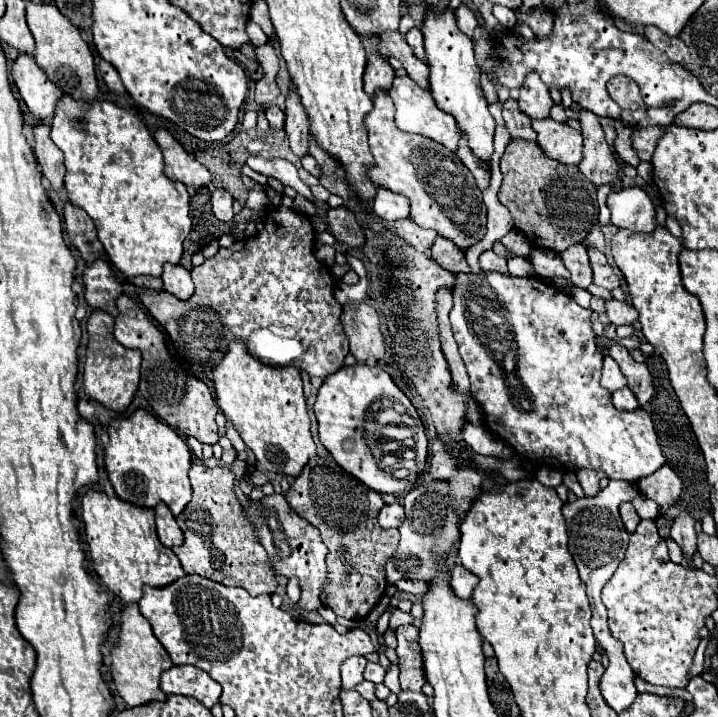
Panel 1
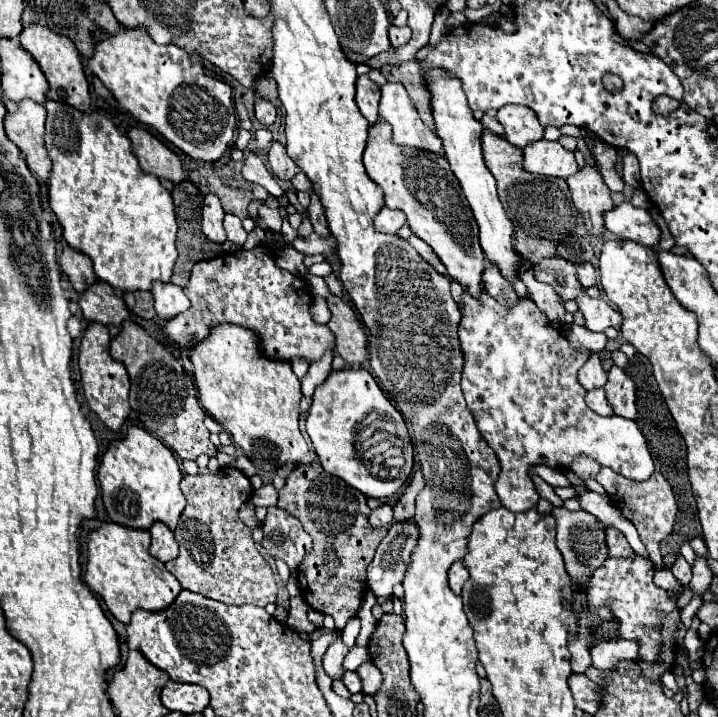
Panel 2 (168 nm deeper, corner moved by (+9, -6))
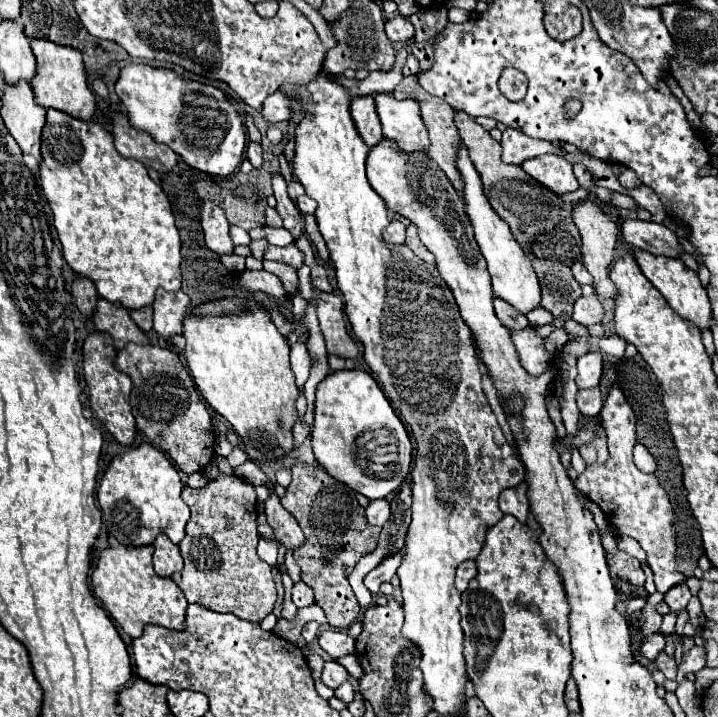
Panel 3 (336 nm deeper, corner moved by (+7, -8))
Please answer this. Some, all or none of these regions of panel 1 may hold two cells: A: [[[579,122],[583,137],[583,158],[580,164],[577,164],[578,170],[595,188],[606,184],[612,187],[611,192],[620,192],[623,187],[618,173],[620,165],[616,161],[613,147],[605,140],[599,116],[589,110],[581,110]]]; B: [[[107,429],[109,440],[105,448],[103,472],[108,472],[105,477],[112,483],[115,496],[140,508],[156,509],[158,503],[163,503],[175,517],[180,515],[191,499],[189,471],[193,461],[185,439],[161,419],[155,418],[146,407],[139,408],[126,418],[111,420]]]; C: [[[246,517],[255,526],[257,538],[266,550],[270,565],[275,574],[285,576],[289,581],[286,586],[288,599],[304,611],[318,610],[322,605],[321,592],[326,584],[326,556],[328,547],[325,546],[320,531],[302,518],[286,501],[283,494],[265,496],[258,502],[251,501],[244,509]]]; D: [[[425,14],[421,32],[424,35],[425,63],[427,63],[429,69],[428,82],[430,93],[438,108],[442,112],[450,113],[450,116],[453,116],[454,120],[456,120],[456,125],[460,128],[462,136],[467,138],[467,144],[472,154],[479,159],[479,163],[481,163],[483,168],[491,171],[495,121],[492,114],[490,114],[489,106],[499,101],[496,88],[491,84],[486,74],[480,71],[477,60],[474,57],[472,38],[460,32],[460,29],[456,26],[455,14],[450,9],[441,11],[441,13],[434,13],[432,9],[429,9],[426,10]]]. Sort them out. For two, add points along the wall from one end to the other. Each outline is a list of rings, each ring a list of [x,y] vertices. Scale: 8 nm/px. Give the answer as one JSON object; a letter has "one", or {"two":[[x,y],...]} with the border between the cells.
{"A":"one","B":"one","C":{"two":[[288,579],[294,576],[299,581],[301,594],[297,604]]},"D":{"two":[[481,71],[479,73],[479,86],[485,101],[489,105]]}}

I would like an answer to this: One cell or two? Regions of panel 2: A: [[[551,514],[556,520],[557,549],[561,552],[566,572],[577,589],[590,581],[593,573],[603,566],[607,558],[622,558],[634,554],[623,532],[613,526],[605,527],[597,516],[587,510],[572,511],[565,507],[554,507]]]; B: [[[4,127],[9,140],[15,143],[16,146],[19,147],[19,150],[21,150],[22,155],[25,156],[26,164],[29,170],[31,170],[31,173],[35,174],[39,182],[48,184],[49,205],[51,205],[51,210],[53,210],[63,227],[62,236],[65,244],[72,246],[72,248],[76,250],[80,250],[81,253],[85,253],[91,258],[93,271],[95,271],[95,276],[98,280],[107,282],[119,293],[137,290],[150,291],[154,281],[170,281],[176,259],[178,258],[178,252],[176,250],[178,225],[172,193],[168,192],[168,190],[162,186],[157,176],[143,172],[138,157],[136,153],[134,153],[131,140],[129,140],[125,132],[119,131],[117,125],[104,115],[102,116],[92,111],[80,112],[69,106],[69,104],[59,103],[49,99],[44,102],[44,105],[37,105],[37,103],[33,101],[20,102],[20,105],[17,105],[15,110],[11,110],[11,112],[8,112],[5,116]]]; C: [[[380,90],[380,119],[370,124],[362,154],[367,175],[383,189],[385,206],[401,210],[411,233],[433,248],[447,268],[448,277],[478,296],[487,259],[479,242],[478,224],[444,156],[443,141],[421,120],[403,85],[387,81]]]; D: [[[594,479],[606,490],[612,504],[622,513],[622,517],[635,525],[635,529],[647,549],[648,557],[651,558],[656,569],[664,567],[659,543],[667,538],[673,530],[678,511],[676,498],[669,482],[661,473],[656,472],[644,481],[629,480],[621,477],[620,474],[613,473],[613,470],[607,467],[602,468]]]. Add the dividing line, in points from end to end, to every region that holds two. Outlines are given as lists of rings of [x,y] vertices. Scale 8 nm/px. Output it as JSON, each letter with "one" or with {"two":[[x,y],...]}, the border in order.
{"A":{"two":[[606,527],[605,540],[609,556]]},"B":{"two":[[44,105],[45,130],[43,140],[51,160],[47,183]]},"C":{"two":[[380,119],[383,119],[390,126],[391,139],[395,143],[411,145],[443,154]]},"D":"one"}

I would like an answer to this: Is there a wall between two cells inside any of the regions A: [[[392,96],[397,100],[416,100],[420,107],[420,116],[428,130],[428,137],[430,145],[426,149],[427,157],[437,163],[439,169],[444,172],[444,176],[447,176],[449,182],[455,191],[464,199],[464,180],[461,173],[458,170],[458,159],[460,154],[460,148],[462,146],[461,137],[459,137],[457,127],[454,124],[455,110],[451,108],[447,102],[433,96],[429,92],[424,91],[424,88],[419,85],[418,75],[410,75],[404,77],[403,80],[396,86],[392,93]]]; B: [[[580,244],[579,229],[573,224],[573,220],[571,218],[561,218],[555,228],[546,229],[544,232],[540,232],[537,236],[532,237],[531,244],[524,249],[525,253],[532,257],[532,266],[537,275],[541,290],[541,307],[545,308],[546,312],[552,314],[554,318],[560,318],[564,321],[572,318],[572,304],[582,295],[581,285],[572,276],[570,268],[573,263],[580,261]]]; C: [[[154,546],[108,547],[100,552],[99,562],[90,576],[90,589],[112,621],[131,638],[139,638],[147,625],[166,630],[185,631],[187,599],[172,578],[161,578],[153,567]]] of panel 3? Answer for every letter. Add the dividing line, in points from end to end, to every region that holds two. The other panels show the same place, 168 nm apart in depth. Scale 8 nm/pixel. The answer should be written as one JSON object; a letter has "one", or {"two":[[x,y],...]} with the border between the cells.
{"A":"one","B":{"two":[[532,257],[555,259],[569,266]]},"C":"one"}

